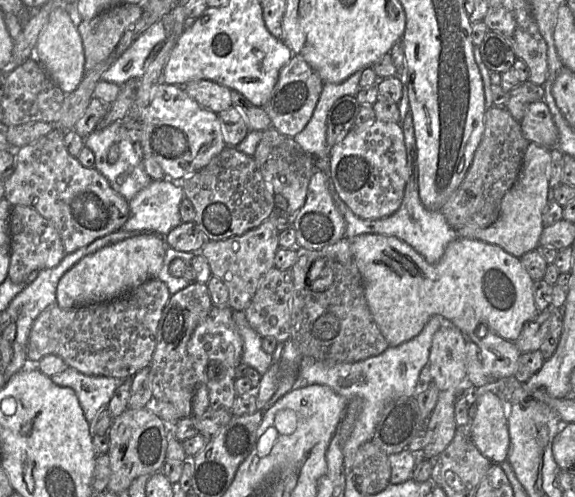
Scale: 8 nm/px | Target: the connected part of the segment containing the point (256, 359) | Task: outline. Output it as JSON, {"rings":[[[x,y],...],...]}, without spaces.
{"rings":[[[233,310],[232,316],[243,340],[241,363],[253,367],[262,376],[273,361],[279,363],[280,360],[273,360],[272,355],[263,350],[262,337],[250,327],[244,311]]]}

